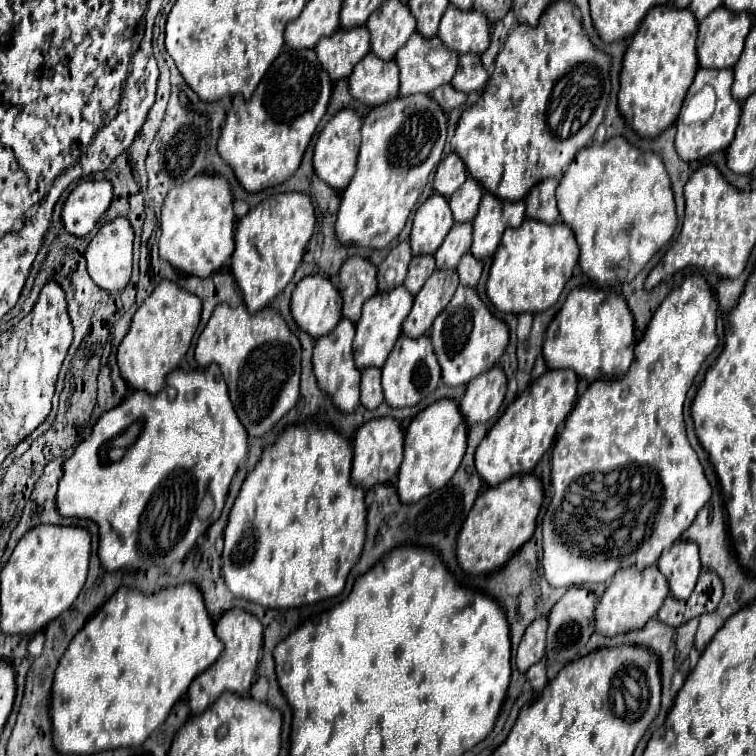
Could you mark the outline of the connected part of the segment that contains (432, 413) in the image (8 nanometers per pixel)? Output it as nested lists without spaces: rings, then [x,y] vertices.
[[[441,399],[419,411],[405,433],[405,457],[397,475],[397,495],[401,503],[417,503],[445,487],[465,455],[465,441],[467,425],[453,399]]]

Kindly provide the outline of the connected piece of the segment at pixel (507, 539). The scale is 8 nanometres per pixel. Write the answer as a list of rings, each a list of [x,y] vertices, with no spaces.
[[[521,473],[497,487],[487,487],[477,497],[457,537],[455,553],[461,569],[471,575],[481,575],[503,567],[513,557],[513,553],[531,539],[541,503],[543,487],[533,473]]]

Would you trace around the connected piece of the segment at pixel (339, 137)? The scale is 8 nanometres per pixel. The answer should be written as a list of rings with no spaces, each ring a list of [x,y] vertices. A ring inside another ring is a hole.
[[[341,109],[337,115],[329,119],[329,123],[323,127],[315,143],[313,169],[317,177],[323,179],[335,191],[343,191],[355,173],[355,163],[359,153],[359,129],[361,129],[361,117],[353,109]]]

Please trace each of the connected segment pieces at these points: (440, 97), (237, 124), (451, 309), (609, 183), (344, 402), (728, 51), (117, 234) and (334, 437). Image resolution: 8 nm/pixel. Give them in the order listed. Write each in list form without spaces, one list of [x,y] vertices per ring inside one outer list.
[[[441,85],[441,89],[435,89],[431,97],[433,97],[433,101],[439,103],[439,107],[443,111],[451,111],[467,99],[467,93],[461,93],[457,89],[453,89],[453,85]]]
[[[287,47],[273,61],[249,101],[241,95],[233,97],[233,105],[221,129],[217,151],[233,169],[245,191],[257,193],[279,185],[297,171],[301,157],[327,111],[329,97],[331,79],[321,67],[315,51],[293,51]]]
[[[459,285],[449,305],[433,321],[429,337],[441,365],[443,383],[449,387],[459,387],[467,385],[473,377],[489,371],[499,361],[509,343],[509,329],[483,305],[475,289]]]
[[[623,137],[607,139],[601,147],[587,145],[585,149],[581,149],[581,153],[577,153],[577,157],[571,161],[569,169],[559,181],[557,203],[559,203],[561,221],[573,229],[577,245],[581,237],[579,265],[583,273],[593,283],[597,283],[599,289],[611,283],[631,283],[637,277],[637,273],[649,263],[649,259],[665,243],[669,243],[677,227],[671,181],[663,165],[663,159],[653,151],[639,151]]]
[[[341,319],[339,325],[333,329],[333,333],[319,337],[315,341],[313,349],[313,373],[317,377],[317,385],[323,393],[327,393],[333,401],[333,405],[341,413],[353,413],[359,405],[359,369],[353,363],[351,343],[355,337],[355,325],[349,319]]]
[[[725,7],[709,13],[705,21],[699,21],[699,67],[731,69],[743,51],[749,29],[751,17],[747,13],[729,13]]]
[[[117,217],[109,223],[105,223],[97,235],[91,239],[91,243],[85,249],[85,259],[87,259],[87,271],[89,277],[105,291],[115,293],[123,291],[125,285],[131,279],[131,269],[133,269],[133,227],[125,217]]]
[[[307,423],[301,427],[287,427],[273,445],[267,445],[263,449],[263,457],[257,463],[257,467],[247,475],[247,479],[241,485],[241,491],[235,499],[235,505],[229,513],[229,523],[227,523],[227,533],[223,539],[227,539],[225,549],[223,549],[223,577],[229,587],[229,591],[237,597],[243,597],[247,601],[255,601],[263,607],[273,607],[273,609],[287,609],[287,607],[301,607],[301,605],[311,605],[329,597],[335,597],[343,591],[347,575],[351,567],[357,563],[363,543],[365,543],[365,491],[361,487],[355,487],[351,481],[351,461],[353,461],[353,449],[347,439],[343,439],[337,431],[319,425],[319,423]]]

